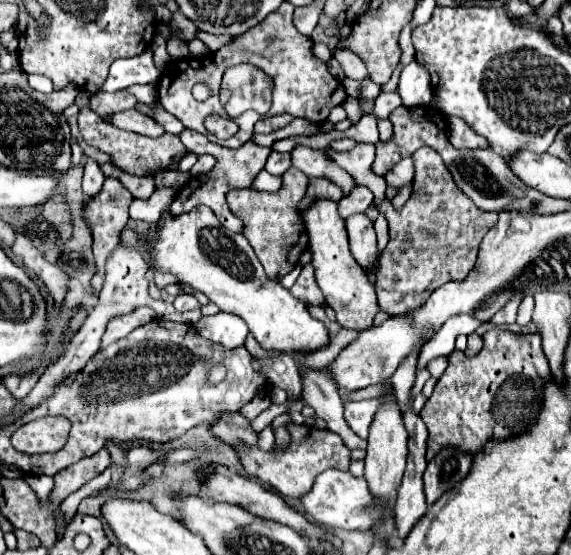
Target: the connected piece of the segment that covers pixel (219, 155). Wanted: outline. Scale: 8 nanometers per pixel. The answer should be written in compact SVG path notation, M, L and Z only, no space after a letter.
M210 141L208 153L216 157L216 167L212 167L208 175L200 177L202 183L198 183L198 177L190 177L190 179L186 181L186 185L180 189L178 197L176 197L174 203L170 205L170 215L178 217L178 215L182 215L182 213L192 211L194 207L206 205L206 207L210 207L210 209L216 213L216 217L220 219L220 223L222 223L226 229L230 229L232 233L242 233L242 231L244 231L244 223L230 211L230 207L228 207L228 203L226 203L226 193L232 191L232 189L250 189L252 183L254 183L254 179L256 179L256 175L264 169L270 151L272 151L270 147L258 147L258 145L254 145L252 141L244 143L244 145L238 147L238 149L226 149L226 147L222 147L222 145Z

